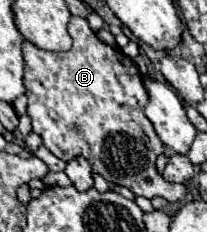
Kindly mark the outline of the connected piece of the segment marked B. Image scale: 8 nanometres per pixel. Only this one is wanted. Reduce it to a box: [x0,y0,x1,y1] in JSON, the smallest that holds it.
[22,16,188,202]

